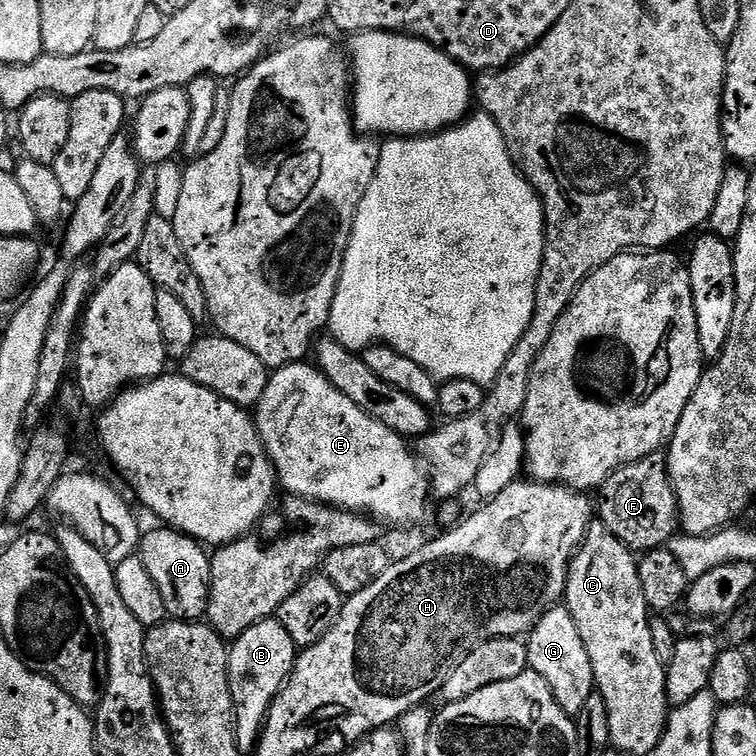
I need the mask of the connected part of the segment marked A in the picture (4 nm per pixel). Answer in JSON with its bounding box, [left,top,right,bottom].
[138,526,212,622]

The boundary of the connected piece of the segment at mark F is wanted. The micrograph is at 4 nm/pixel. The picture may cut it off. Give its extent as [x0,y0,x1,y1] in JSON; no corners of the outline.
[598,454,678,554]

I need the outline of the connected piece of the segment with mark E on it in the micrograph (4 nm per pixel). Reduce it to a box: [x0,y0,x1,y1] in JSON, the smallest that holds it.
[254,362,430,528]

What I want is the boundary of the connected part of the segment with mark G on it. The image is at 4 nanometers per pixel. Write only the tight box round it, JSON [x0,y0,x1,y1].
[526,607,596,716]

